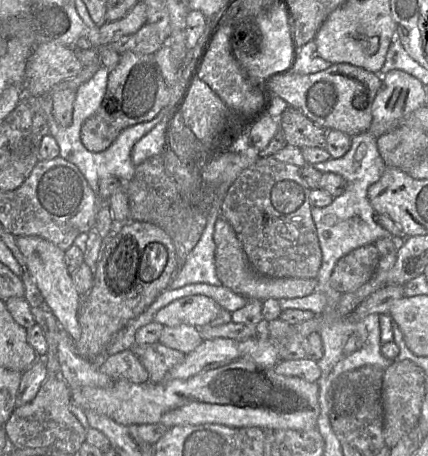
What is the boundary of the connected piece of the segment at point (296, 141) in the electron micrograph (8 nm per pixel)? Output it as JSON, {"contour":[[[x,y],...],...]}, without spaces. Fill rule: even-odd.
{"contour":[[[288,106],[278,118],[287,145],[325,148],[327,130],[318,126],[299,110]]]}

